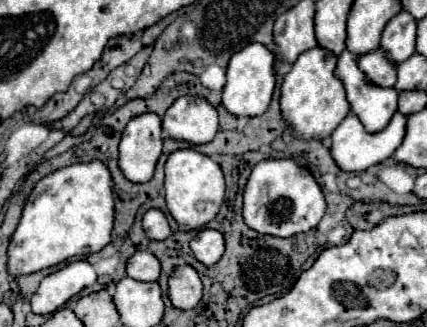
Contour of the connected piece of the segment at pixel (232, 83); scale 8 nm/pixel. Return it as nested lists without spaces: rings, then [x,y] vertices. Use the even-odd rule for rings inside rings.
[[[250,43],[236,55],[232,55],[226,71],[226,85],[222,93],[222,105],[236,117],[256,117],[262,115],[272,99],[274,87],[276,87],[276,71],[274,71],[276,59],[274,53],[264,47],[264,43]]]

